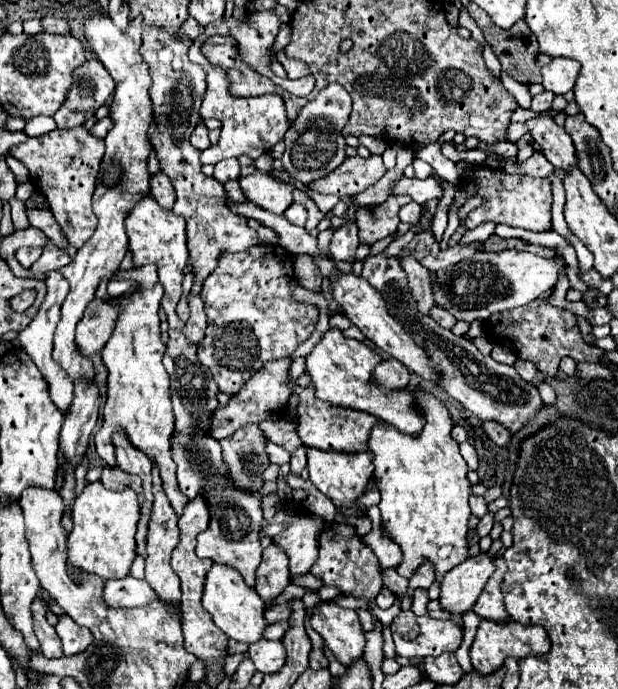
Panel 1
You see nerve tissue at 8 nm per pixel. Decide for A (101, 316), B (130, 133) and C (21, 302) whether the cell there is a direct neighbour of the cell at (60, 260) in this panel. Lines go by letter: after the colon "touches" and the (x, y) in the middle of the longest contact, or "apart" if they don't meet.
A: apart
B: touches (66, 264)
C: apart

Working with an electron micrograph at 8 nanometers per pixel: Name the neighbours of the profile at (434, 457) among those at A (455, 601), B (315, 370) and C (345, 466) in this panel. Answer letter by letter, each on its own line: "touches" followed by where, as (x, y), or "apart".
A: touches (453, 567)
B: touches (398, 428)
C: touches (372, 460)

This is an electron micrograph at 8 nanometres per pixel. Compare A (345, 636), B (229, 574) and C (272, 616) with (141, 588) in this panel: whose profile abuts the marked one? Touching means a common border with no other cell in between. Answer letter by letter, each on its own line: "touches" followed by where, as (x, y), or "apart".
A: apart
B: apart
C: apart

